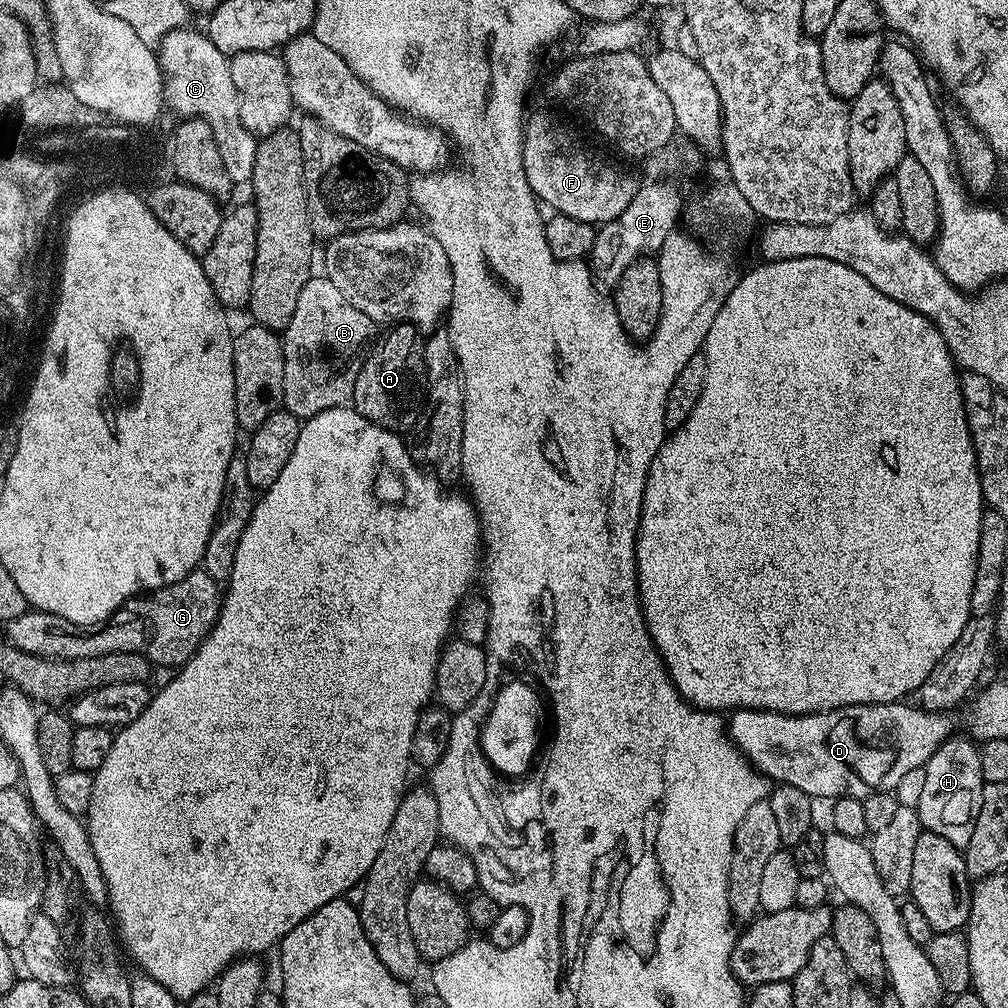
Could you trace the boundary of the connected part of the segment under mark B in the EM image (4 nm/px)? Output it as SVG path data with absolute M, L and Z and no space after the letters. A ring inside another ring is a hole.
M313 275L306 282L306 286L302 286L302 294L298 294L298 306L294 306L294 314L282 330L284 346L283 411L299 416L301 421L305 421L314 414L322 414L322 410L345 407L351 401L358 370L362 370L364 360L377 339L376 328L377 325L373 320L366 314L362 314L362 310L358 310L358 306L351 304L346 298L346 294L342 290L338 290L338 286L334 286L334 282L330 282L327 275Z

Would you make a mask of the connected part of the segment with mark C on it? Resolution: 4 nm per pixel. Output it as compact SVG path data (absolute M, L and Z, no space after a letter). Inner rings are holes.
M183 26L165 34L158 44L160 71L164 73L164 99L167 107L173 108L180 118L204 120L214 130L214 142L218 142L218 154L222 154L222 162L233 185L251 185L254 174L254 158L256 157L257 137L253 136L246 126L242 126L240 117L240 99L238 90L234 90L234 78L230 78L229 57L210 42L203 31L195 32L191 26Z

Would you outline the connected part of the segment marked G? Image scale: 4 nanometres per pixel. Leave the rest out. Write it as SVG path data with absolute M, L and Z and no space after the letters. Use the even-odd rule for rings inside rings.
M197 570L147 594L149 596L140 594L128 600L108 617L103 627L75 624L49 612L23 612L18 619L7 621L7 643L26 654L47 660L89 660L102 654L133 652L142 654L153 665L183 666L216 623L222 599L218 582L210 578L208 572Z

